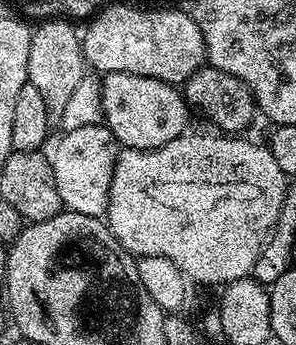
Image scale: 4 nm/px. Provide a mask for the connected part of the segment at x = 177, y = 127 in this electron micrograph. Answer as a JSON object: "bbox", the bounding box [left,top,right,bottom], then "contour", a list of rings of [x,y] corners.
{"bbox":[100,73,189,149],"contour":[[[105,73],[100,81],[103,124],[124,149],[157,149],[189,128],[189,102],[175,85],[133,73]]]}

